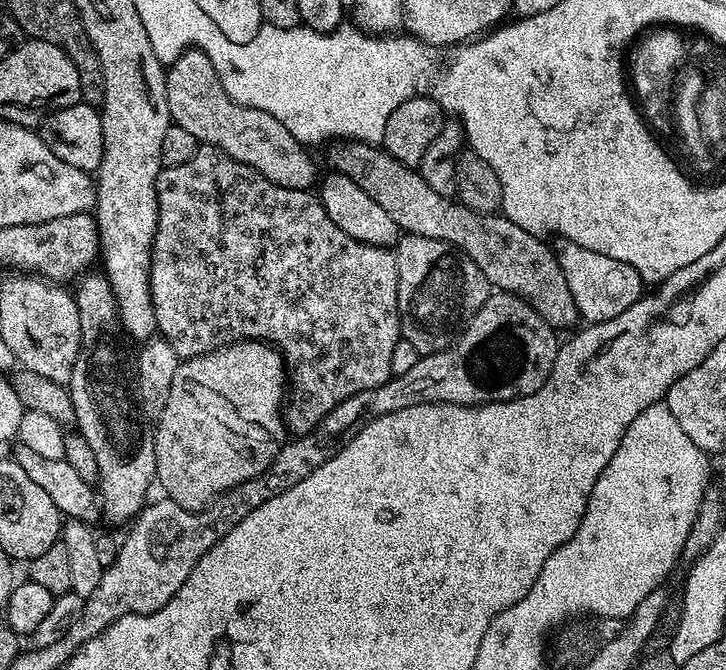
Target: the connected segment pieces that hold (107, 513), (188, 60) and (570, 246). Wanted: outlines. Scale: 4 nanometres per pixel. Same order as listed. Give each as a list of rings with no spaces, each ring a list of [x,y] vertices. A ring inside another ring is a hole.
[[[85,275],[75,285],[77,288],[74,288],[78,314],[82,322],[84,343],[80,345],[80,353],[74,362],[72,377],[68,379],[66,387],[74,402],[75,425],[78,427],[80,435],[86,438],[86,442],[90,442],[90,450],[94,450],[94,454],[98,458],[98,474],[100,475],[98,499],[103,519],[127,525],[140,515],[141,508],[145,507],[146,501],[149,499],[148,491],[151,490],[152,484],[154,488],[156,474],[154,432],[150,424],[144,421],[146,410],[142,406],[138,386],[140,377],[136,361],[138,352],[120,321],[120,305],[116,302],[112,284],[108,281],[107,275],[92,275]]]
[[[190,48],[182,53],[173,64],[167,65],[166,98],[168,99],[168,109],[172,115],[172,123],[182,126],[182,130],[194,134],[194,138],[199,140],[201,145],[209,144],[230,154],[230,158],[258,170],[263,176],[270,178],[270,182],[274,182],[278,186],[308,190],[317,183],[316,164],[312,161],[311,154],[308,153],[311,151],[305,145],[300,144],[298,138],[294,138],[294,134],[290,134],[290,130],[286,130],[286,126],[282,126],[282,122],[278,122],[278,118],[266,114],[266,110],[254,110],[250,106],[242,106],[238,102],[234,102],[230,98],[230,94],[226,94],[210,58],[201,49]]]
[[[563,239],[556,248],[557,260],[562,272],[566,274],[567,286],[573,302],[578,306],[581,319],[588,324],[609,321],[622,311],[628,310],[634,302],[640,300],[646,285],[629,263],[608,258],[594,250],[586,250],[577,243]]]

